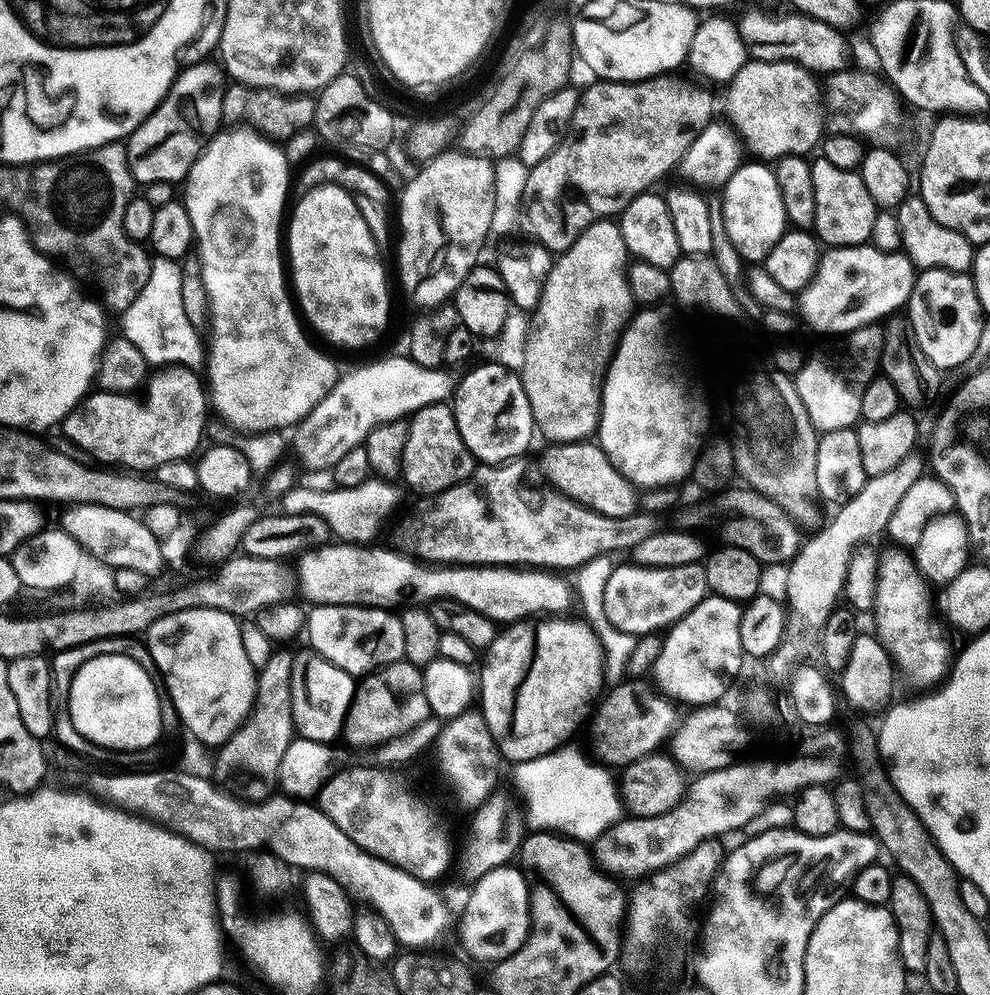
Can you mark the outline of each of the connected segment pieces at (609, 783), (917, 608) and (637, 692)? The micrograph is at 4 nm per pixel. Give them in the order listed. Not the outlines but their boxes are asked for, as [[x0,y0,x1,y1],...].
[[515,746,622,842],[875,546,950,686],[591,679,678,766]]

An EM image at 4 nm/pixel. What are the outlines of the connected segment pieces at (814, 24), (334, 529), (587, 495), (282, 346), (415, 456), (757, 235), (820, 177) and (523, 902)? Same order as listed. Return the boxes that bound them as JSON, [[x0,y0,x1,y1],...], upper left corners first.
[[738,8,849,74],[279,478,400,545],[544,440,638,518],[182,126,338,430],[402,403,478,496],[722,162,789,262],[811,158,878,248],[460,866,530,960]]

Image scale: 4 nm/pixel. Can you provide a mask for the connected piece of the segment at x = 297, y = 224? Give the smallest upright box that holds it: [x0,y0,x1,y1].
[286,184,388,348]

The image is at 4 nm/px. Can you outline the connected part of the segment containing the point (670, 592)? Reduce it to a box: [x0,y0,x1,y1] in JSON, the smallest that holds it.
[606,563,709,638]

